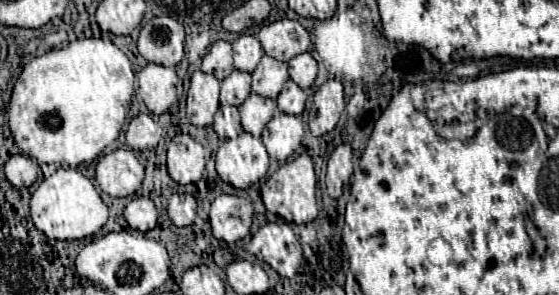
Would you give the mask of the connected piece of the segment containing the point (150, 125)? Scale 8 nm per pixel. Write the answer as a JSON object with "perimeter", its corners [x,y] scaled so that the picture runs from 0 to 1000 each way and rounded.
{"perimeter":[[[252,383],[234,403],[234,417],[224,444],[224,464],[227,464],[227,492],[242,512],[277,505],[288,471],[288,431],[267,390]]]}

